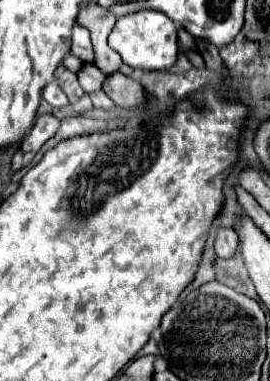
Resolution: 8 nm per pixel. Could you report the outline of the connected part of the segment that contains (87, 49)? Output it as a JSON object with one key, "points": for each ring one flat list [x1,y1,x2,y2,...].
{"points":[[76,25,72,29,72,49,70,49,72,55,84,59,84,61,92,61,94,59,94,51,92,51,92,43,90,43,90,35,84,27]]}

